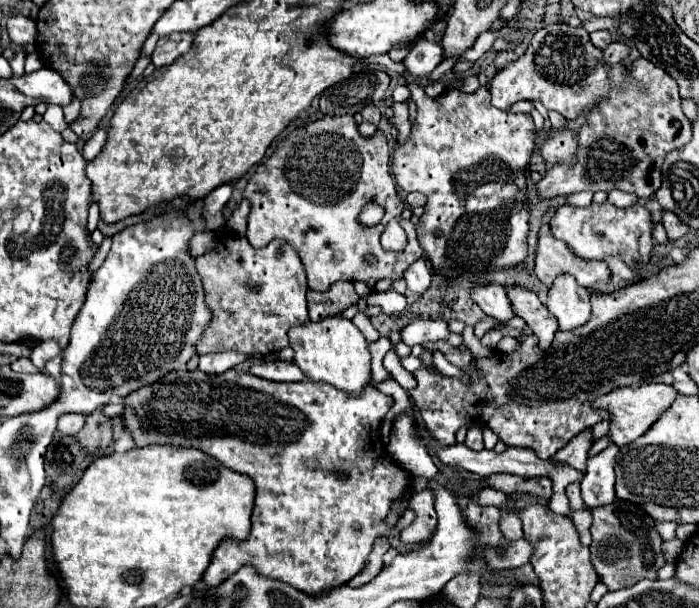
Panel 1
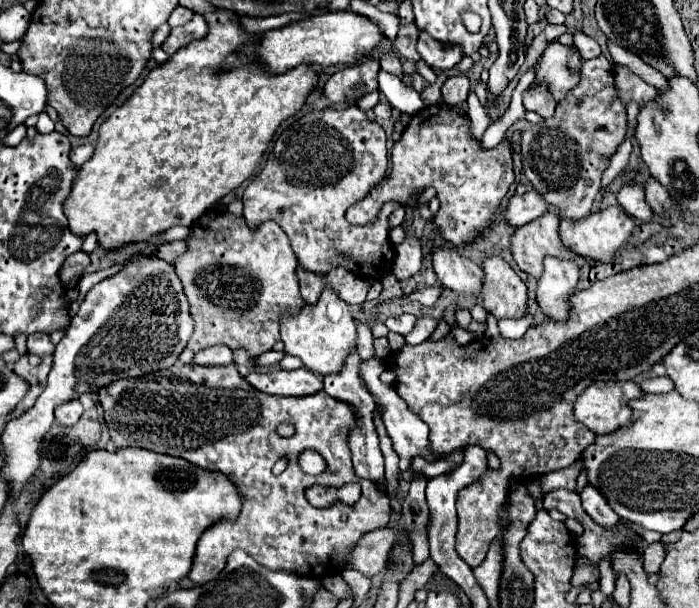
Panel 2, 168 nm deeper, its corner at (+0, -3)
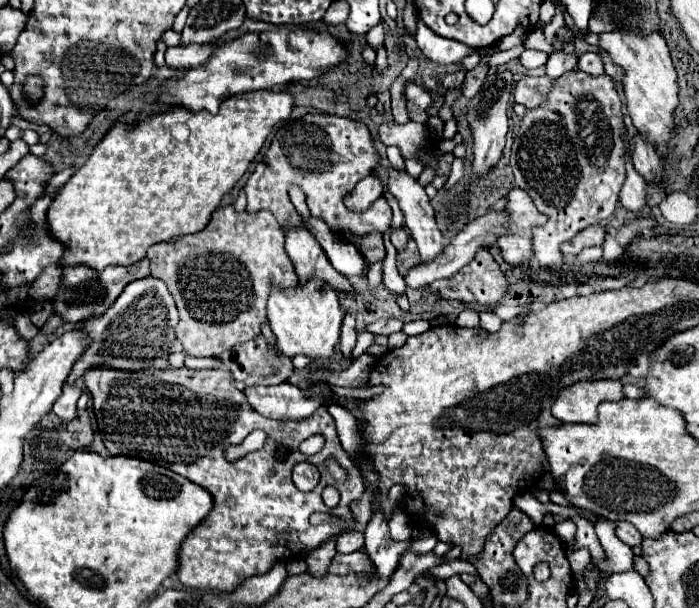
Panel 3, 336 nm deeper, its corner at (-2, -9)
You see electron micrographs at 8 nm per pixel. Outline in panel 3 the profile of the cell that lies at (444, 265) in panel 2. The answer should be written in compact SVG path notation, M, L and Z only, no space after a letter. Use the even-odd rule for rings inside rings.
M390 169L388 189L404 211L404 223L410 229L412 239L418 243L422 261L434 261L444 251L446 243L436 225L434 209L430 207L430 199L424 187L420 187L420 183L408 173L398 173L396 169Z

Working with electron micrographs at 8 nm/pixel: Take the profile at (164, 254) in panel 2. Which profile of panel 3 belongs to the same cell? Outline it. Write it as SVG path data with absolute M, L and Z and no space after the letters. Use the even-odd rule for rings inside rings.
M142 259L140 263L132 265L132 267L108 267L104 271L96 271L88 265L62 265L62 287L60 287L60 295L54 297L52 303L44 303L44 305L34 305L30 311L32 323L40 329L46 319L50 317L52 311L56 311L66 323L78 323L84 317L90 315L100 315L108 309L108 305L112 305L112 301L116 301L116 297L122 293L122 289L136 279L148 277L150 275L150 261Z

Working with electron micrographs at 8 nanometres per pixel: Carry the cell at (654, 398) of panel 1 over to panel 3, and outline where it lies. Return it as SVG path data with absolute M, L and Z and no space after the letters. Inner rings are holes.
M580 381L580 385L572 385L556 397L552 413L562 423L596 423L598 403L620 399L624 399L620 381Z

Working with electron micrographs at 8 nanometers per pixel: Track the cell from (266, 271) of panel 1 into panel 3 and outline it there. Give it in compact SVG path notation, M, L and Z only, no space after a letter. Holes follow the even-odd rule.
M232 205L216 209L202 231L180 237L176 241L152 245L152 249L148 249L148 259L152 275L162 279L176 299L176 307L180 313L178 341L192 357L220 355L232 349L236 343L258 337L260 327L268 323L266 301L272 289L294 289L298 283L294 265L284 249L284 231L280 229L272 213L236 213Z

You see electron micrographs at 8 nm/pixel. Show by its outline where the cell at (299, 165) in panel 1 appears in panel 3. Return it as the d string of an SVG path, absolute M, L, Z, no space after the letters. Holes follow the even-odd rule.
M310 113L294 123L290 121L282 125L276 133L266 157L256 165L256 171L244 185L244 193L248 197L246 211L258 213L266 209L272 211L282 227L284 223L300 227L306 219L296 211L288 193L288 189L296 185L306 195L310 215L324 221L340 239L352 241L362 239L372 231L384 233L392 219L358 219L356 213L344 207L344 197L356 187L358 181L372 175L378 163L380 155L374 149L374 139L366 125L348 117Z

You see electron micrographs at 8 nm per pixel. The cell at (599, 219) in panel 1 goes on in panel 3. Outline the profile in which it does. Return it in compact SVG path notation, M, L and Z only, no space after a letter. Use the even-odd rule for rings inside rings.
M596 225L596 227L588 227L584 231L580 231L572 241L564 243L560 249L562 253L568 257L568 255L578 255L584 247L592 247L592 245L602 245L604 239L608 235L608 227L604 225Z

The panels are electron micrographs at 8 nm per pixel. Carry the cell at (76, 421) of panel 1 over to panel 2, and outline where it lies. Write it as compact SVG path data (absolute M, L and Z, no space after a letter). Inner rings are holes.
M74 399L74 401L70 401L70 403L62 403L62 405L58 405L56 409L54 409L54 415L56 415L56 421L58 423L62 423L62 425L74 425L78 419L80 419L80 415L82 415L82 403L78 401L78 399Z

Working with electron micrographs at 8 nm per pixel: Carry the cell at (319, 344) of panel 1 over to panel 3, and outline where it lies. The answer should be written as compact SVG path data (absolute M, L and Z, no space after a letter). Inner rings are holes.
M312 279L308 285L298 285L296 289L272 291L268 297L268 321L278 339L278 349L288 355L304 355L312 363L328 363L336 351L336 343L340 341L340 327L344 321L344 311L340 307L340 299L336 291L320 281Z

